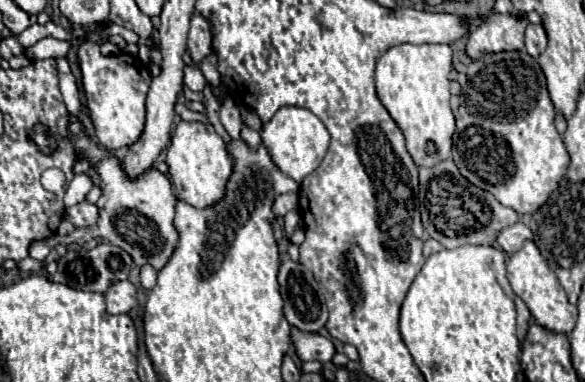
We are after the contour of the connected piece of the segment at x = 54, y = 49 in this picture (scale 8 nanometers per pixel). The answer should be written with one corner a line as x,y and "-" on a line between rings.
42,38
34,46
26,48
24,54
30,60
38,60
38,58
64,58
72,46
74,46
74,42
58,42
54,38

